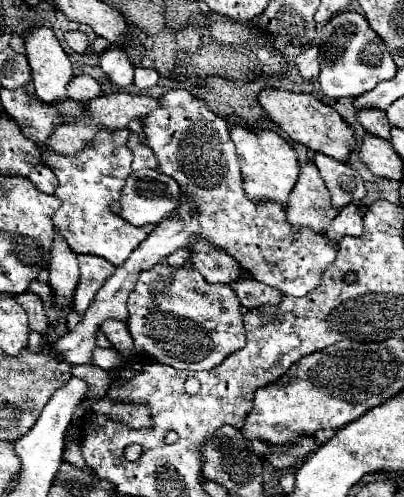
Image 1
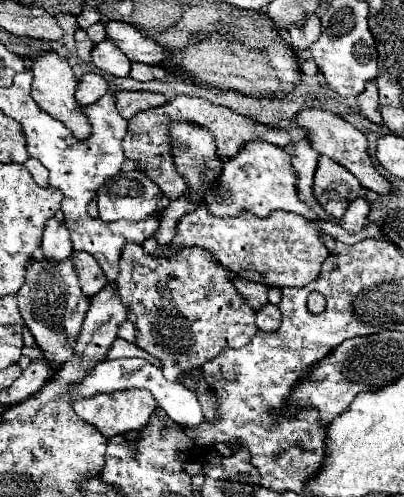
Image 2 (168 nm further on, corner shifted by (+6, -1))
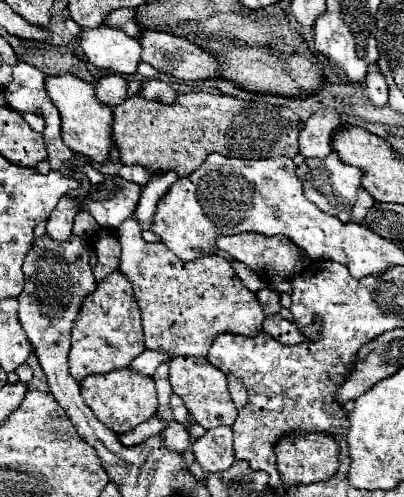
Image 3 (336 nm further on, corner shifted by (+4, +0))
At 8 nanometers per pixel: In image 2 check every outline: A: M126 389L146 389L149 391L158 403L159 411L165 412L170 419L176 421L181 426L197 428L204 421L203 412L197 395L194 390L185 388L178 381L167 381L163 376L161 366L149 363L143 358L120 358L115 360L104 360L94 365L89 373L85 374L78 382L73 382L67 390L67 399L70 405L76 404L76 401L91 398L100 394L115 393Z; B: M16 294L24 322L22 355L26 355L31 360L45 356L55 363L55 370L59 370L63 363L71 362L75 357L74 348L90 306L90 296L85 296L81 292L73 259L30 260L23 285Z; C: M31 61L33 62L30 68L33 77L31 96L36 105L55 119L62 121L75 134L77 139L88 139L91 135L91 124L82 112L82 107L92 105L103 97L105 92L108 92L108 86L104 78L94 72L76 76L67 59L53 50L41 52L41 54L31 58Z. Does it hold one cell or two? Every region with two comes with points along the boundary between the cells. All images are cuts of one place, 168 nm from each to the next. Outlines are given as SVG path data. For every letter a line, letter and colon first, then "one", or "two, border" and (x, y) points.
A: one
B: two, border (24, 326), (28, 329), (44, 355)
C: two, border (78, 76), (74, 98), (82, 106)

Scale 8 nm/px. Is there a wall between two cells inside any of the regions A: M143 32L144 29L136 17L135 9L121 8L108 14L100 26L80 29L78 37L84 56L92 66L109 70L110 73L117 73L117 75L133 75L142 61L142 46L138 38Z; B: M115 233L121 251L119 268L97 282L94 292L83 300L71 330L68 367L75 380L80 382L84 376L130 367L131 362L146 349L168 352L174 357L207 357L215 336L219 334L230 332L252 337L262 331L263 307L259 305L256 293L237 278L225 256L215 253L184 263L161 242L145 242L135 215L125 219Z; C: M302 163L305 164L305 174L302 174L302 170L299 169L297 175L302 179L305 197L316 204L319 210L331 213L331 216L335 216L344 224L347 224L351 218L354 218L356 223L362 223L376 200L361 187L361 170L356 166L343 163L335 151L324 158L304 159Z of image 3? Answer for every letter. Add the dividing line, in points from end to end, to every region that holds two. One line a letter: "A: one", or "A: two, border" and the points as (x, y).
A: two, border (103, 23), (120, 27), (127, 34), (137, 39)
B: two, border (118, 269), (124, 273), (132, 286), (133, 295), (140, 311), (143, 342), (146, 348)
C: two, border (360, 186), (351, 208), (352, 217)

